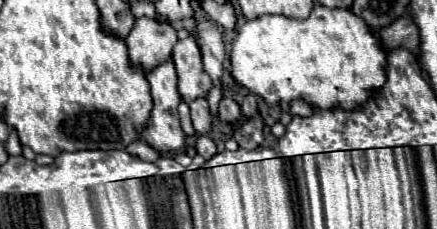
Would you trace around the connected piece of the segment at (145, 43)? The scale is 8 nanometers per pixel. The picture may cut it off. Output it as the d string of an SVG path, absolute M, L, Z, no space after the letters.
M143 16L135 20L135 26L125 42L131 62L149 72L153 66L171 58L171 50L177 44L177 30L167 20L163 22L157 16Z

